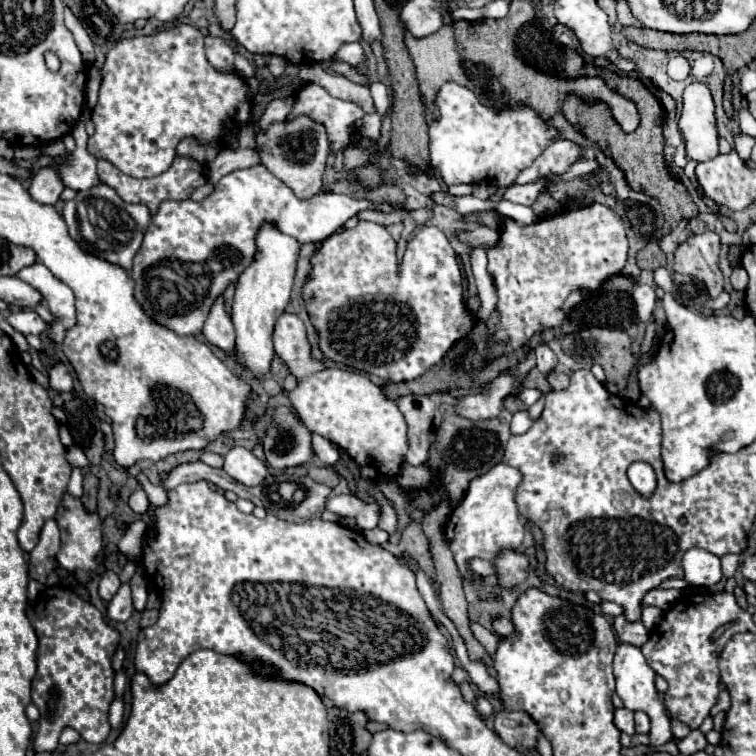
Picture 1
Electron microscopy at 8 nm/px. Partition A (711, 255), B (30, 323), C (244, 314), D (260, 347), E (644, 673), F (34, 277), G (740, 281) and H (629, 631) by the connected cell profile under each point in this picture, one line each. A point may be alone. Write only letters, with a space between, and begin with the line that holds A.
A
B
C D
E
F
G
H

